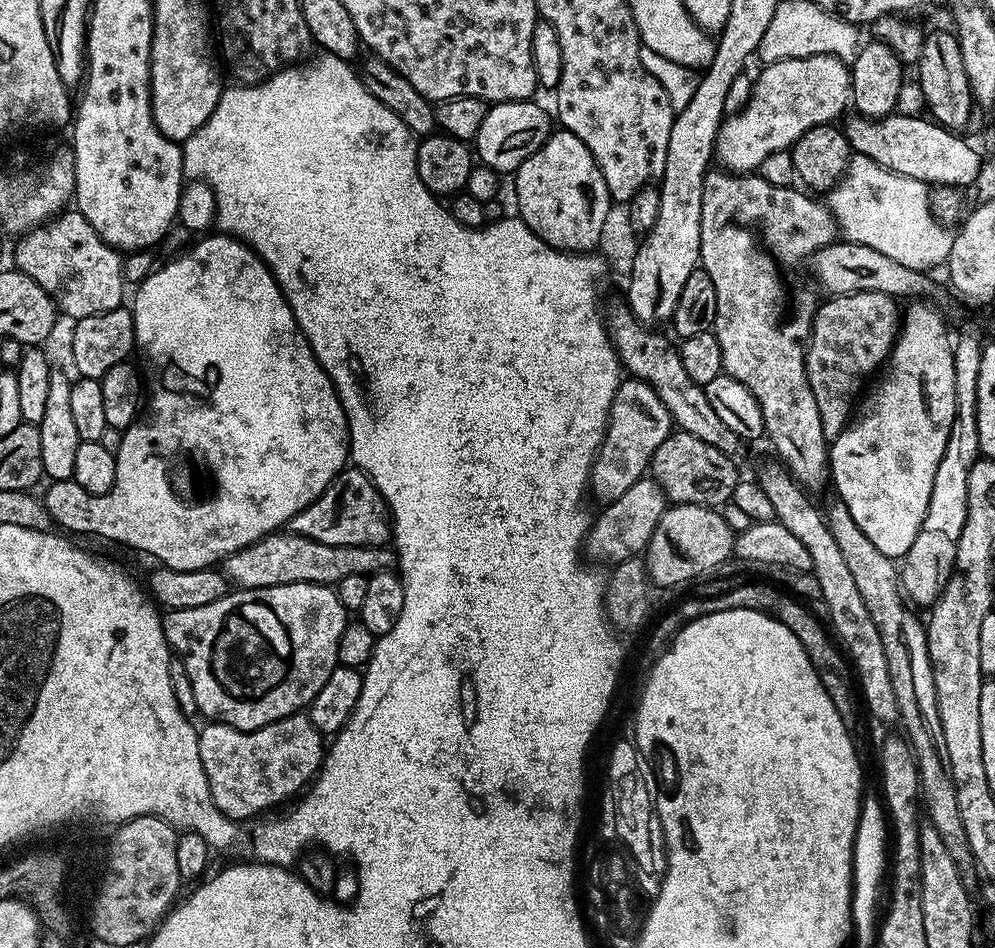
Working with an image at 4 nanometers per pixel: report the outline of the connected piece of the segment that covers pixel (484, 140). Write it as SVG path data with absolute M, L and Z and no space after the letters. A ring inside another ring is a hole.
M502 100L488 109L474 141L474 152L479 163L499 174L515 173L516 169L544 145L554 131L554 120L532 100Z

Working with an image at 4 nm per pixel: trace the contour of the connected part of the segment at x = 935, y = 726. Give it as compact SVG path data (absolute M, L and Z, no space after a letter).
M839 498L833 499L833 504L826 508L826 519L830 534L834 534L834 542L838 542L838 550L846 561L846 566L850 566L850 574L862 594L862 602L866 602L866 610L870 610L874 626L878 626L882 650L886 650L888 659L890 682L894 686L894 698L900 711L899 723L904 724L908 731L906 739L920 770L922 804L926 809L927 819L938 830L943 845L949 850L957 866L961 870L967 870L968 867L971 869L974 861L970 842L966 842L962 818L958 814L958 794L952 784L950 762L946 754L946 737L942 734L942 718L938 716L938 694L934 690L934 670L930 666L925 625L921 617L919 620L915 616L917 613L906 603L893 557L882 554L882 550L878 550L878 546L874 546L874 542L870 542L870 538L866 538L862 530L858 530L858 522L854 522L850 510L846 510Z

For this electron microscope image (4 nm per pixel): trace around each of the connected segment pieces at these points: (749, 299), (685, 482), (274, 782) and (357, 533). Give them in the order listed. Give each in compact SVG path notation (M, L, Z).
M709 171L702 194L700 264L704 272L710 274L714 295L718 297L714 331L722 350L723 371L744 383L757 399L767 439L772 439L777 454L781 456L777 457L792 473L792 479L808 490L820 488L830 476L830 444L824 439L822 418L818 418L818 402L814 402L814 390L810 390L804 361L818 307L818 288L807 275L784 280L784 268L796 268L803 260L804 263L811 261L814 253L833 243L838 236L836 219L821 201L819 204L811 200L816 198L799 187L770 186L770 182L763 180L759 174L716 171Z
M676 430L658 446L650 472L672 504L701 504L719 509L724 506L720 504L727 505L731 501L736 484L742 478L742 472L736 469L732 460L735 459L729 453L710 446L710 442L702 442L702 438L694 438L694 434Z
M303 711L295 712L293 716L282 718L270 726L262 726L249 732L215 722L208 722L203 726L205 728L199 729L198 754L202 758L212 801L214 806L218 806L218 810L222 810L224 816L237 822L248 820L251 816L282 803L287 796L295 797L319 773L326 755L325 737Z
M355 466L345 467L317 500L310 502L306 510L294 514L294 518L288 521L286 528L289 532L297 532L299 536L305 536L314 542L326 542L330 546L384 546L390 540L388 506L384 503L382 494L372 485L371 478Z

